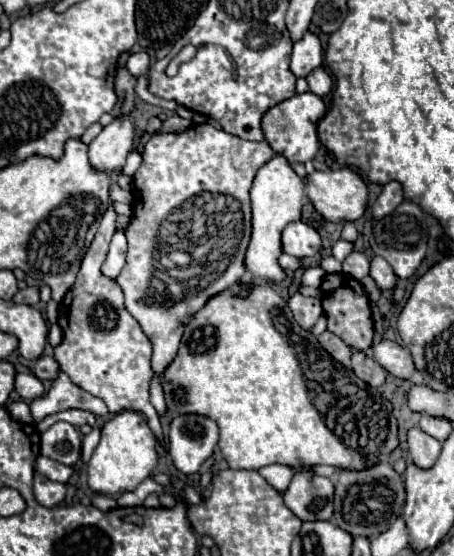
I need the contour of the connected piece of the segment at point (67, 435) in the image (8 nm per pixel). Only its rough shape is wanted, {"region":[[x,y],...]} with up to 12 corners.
{"region":[[58,421],[42,433],[40,453],[62,465],[80,459],[80,433]]}

